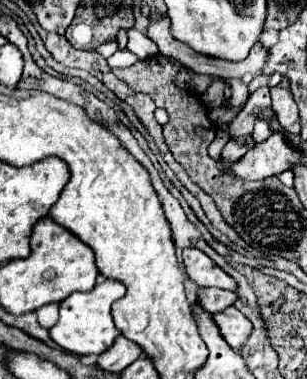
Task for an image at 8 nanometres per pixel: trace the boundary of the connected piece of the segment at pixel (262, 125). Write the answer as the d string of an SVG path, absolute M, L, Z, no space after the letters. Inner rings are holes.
M260 120L254 126L251 137L256 143L259 143L266 140L270 135L272 135L272 133L273 131L269 122L266 120Z

